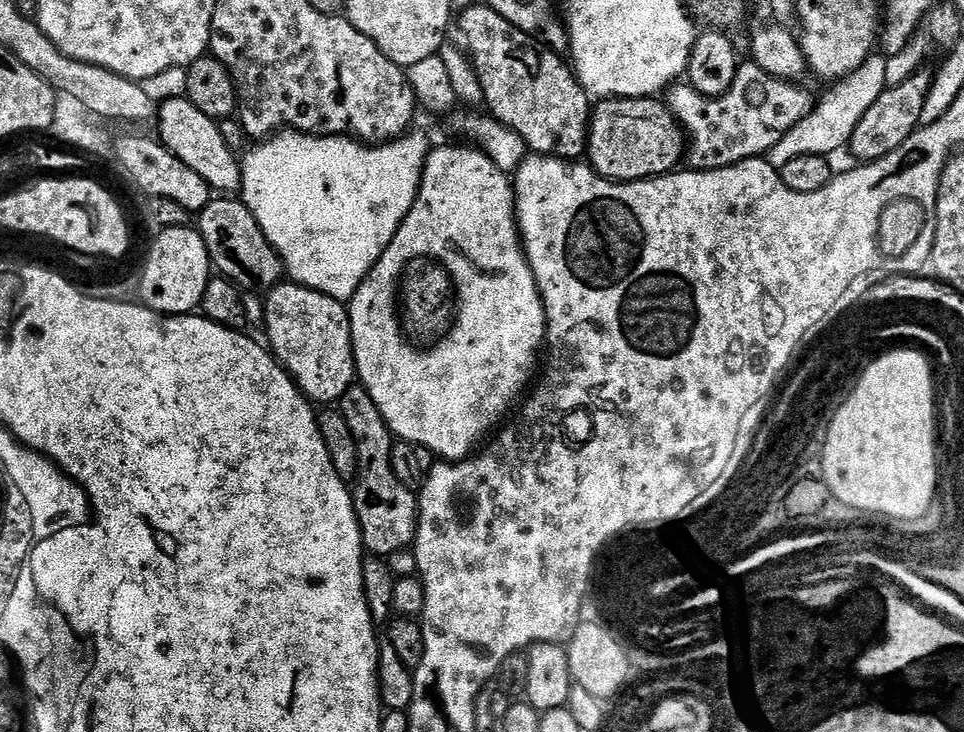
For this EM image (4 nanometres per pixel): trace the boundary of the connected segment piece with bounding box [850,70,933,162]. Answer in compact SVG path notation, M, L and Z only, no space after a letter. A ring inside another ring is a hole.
M919 70L901 85L888 87L878 102L874 102L874 106L862 114L862 122L858 122L850 141L850 152L857 156L857 161L867 162L886 158L886 154L894 154L894 150L898 150L898 146L902 146L902 142L906 142L906 138L910 138L910 134L921 127L919 119L933 79L933 73L926 71Z

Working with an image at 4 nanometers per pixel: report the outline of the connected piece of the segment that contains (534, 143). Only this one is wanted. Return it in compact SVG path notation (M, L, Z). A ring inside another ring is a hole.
M483 4L463 11L459 20L466 38L465 47L485 91L487 111L519 134L533 153L579 161L588 146L593 105L575 71L560 61L561 53L519 32L502 14Z

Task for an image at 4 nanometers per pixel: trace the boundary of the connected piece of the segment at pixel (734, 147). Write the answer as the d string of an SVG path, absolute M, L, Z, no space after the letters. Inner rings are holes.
M753 62L741 63L734 78L734 86L721 96L703 96L687 82L677 82L667 89L666 103L668 108L680 121L686 133L686 160L695 171L718 170L726 166L734 166L743 160L755 160L763 157L802 118L806 118L814 107L814 98L799 83L780 80L772 77Z

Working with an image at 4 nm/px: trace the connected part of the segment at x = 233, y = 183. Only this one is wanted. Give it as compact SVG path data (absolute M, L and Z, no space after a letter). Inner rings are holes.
M176 97L161 103L158 108L158 115L155 117L154 125L160 133L158 139L174 158L186 162L190 170L194 170L201 178L220 194L236 194L240 191L242 164L232 153L228 140L219 123L206 114L202 114L194 102L185 97Z

